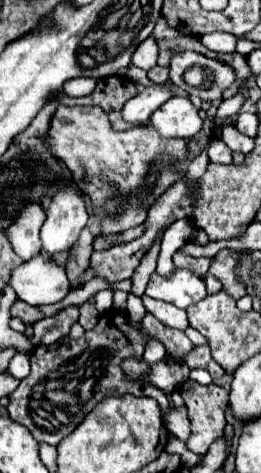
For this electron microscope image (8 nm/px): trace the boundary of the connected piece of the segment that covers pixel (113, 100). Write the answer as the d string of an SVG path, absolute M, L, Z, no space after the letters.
M109 76L105 80L99 80L97 88L93 94L83 96L83 98L71 98L65 96L61 104L99 104L107 114L115 130L129 130L131 124L123 122L121 110L129 98L137 94L137 84L129 82L121 76Z

